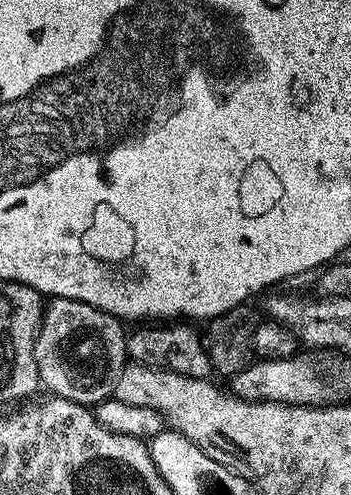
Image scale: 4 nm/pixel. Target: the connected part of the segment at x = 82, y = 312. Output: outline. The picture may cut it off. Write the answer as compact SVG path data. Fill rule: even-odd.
M54 296L48 301L41 326L37 330L35 342L35 362L39 366L41 384L49 387L52 395L62 396L76 404L96 406L114 395L125 365L125 337L127 328L116 316L107 314L87 302L79 302L71 298Z

